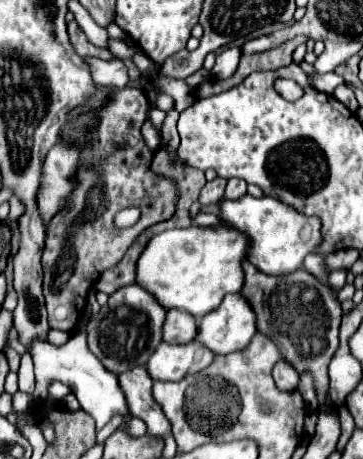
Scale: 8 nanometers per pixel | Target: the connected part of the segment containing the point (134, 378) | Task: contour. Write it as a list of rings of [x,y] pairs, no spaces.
[[[137,366],[119,374],[119,384],[129,402],[131,416],[141,418],[147,424],[147,434],[157,438],[169,436],[171,424],[165,418],[165,412],[161,412],[161,406],[153,400],[153,380],[149,380],[145,366]]]

